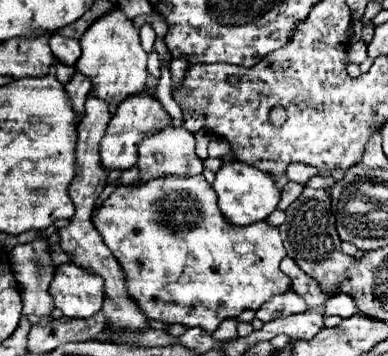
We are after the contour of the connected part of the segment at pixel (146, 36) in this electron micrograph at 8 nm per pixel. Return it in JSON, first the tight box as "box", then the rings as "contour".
{"box":[139,24,157,54],"contour":[[[145,24],[139,34],[141,34],[141,46],[143,46],[143,50],[145,50],[147,54],[151,54],[151,52],[153,52],[153,42],[155,42],[157,34],[153,32],[153,28],[151,28],[149,24]]]}

